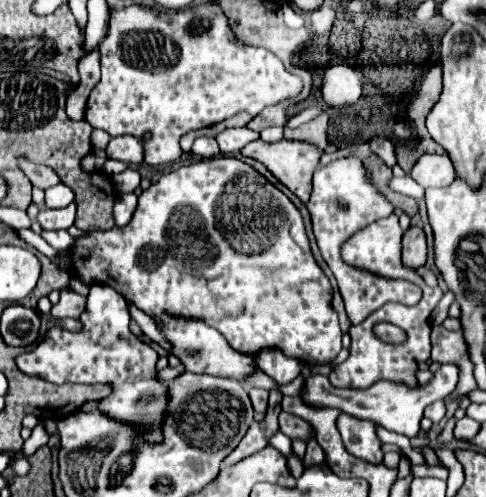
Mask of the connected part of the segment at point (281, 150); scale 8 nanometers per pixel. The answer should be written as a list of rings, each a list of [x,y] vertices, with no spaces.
[[[282,138],[280,142],[264,142],[264,140],[254,140],[248,146],[244,146],[242,150],[244,156],[256,158],[260,162],[266,164],[266,168],[282,182],[286,184],[304,204],[310,200],[310,192],[312,192],[312,174],[320,162],[322,150],[318,150],[318,146],[310,144],[310,142],[302,142],[302,140],[286,140]]]

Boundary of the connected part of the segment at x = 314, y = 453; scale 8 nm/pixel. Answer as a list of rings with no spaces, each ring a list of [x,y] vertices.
[[[310,436],[306,442],[306,456],[304,456],[304,466],[312,466],[312,464],[322,464],[324,462],[324,450],[318,446],[316,438]]]

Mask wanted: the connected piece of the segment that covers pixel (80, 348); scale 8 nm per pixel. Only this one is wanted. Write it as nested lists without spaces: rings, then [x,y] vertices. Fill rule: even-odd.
[[[104,284],[92,286],[88,306],[80,316],[80,322],[80,332],[68,332],[60,326],[50,328],[46,338],[30,354],[18,356],[18,368],[54,384],[112,384],[114,392],[100,402],[100,410],[112,418],[144,426],[148,430],[146,440],[160,442],[160,422],[168,404],[168,388],[156,380],[156,350],[134,336],[128,328],[130,312],[124,296]]]

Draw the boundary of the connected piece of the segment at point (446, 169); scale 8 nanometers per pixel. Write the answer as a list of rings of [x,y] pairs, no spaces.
[[[424,154],[410,176],[424,188],[444,188],[454,182],[456,172],[448,154]]]

